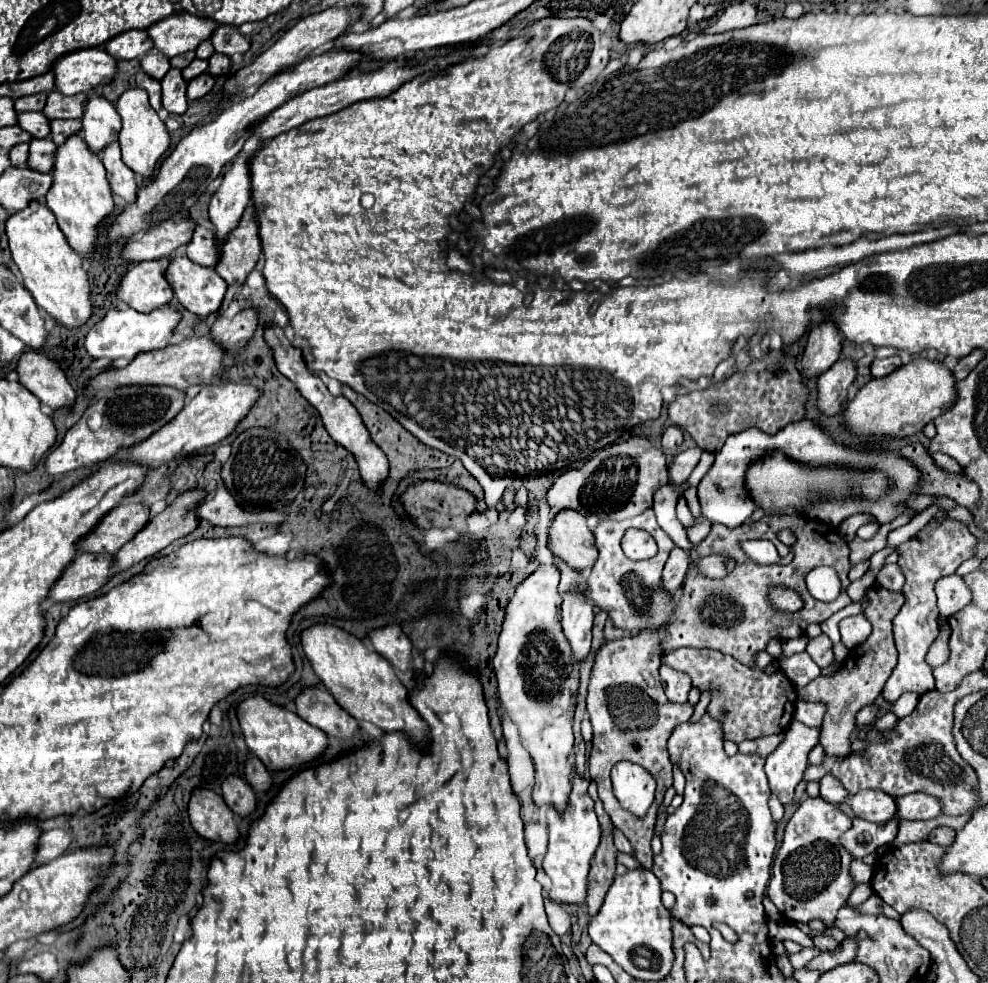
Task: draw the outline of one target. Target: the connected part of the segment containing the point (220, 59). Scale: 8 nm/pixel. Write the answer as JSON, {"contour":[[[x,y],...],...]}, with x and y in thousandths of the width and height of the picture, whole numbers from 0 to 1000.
{"contour":[[[218,54],[214,60],[212,60],[212,74],[216,78],[224,78],[224,76],[232,76],[234,72],[234,60],[230,56],[224,56],[224,54]]]}

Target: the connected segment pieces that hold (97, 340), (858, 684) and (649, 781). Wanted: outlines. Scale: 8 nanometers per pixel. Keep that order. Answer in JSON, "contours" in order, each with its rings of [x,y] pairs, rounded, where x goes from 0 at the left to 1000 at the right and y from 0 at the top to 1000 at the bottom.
{"contours":[[[[159,312],[151,318],[141,318],[137,314],[112,314],[86,343],[86,355],[94,365],[137,365],[141,359],[157,357],[171,351],[175,335],[183,327],[183,318],[173,312]]],[[[880,597],[878,599],[880,605],[880,617],[876,622],[876,628],[882,632],[884,636],[884,644],[878,648],[876,654],[867,656],[865,662],[859,664],[859,668],[855,670],[851,683],[843,689],[827,689],[823,691],[817,699],[807,701],[807,709],[811,713],[831,713],[837,723],[835,723],[835,733],[831,738],[831,758],[835,762],[837,768],[859,768],[859,748],[861,744],[865,744],[865,727],[880,717],[880,709],[890,709],[896,693],[900,691],[902,683],[908,677],[909,664],[904,654],[904,630],[910,624],[912,615],[914,615],[914,603],[902,603],[894,597]]],[[[627,774],[620,784],[620,807],[629,821],[637,823],[645,831],[653,829],[663,813],[663,792],[643,776]]]]}

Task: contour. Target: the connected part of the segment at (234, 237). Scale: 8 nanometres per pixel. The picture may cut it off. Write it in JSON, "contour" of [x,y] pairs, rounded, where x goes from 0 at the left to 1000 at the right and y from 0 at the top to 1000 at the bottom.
{"contour":[[[250,209],[246,215],[242,229],[228,241],[226,247],[226,259],[224,268],[220,270],[220,278],[234,290],[234,300],[230,294],[226,314],[232,310],[232,306],[238,302],[238,294],[246,290],[248,282],[256,276],[260,270],[262,257],[264,257],[264,241],[260,237],[260,215],[256,209]]]}

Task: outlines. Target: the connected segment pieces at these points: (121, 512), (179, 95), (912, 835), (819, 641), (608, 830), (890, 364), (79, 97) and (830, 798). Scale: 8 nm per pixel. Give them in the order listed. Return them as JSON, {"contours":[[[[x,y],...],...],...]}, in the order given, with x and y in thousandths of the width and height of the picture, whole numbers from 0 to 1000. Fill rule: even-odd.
{"contours":[[[[122,512],[82,550],[80,561],[86,563],[112,563],[116,565],[129,550],[133,550],[145,534],[153,528],[151,516],[145,512]]],[[[171,70],[163,80],[165,86],[165,109],[171,115],[187,115],[189,113],[189,84],[181,70]]],[[[983,825],[973,829],[973,831],[963,831],[963,833],[954,833],[954,831],[946,831],[940,835],[912,835],[910,841],[910,849],[906,851],[904,860],[912,862],[916,858],[926,858],[926,856],[936,856],[940,851],[940,847],[948,841],[963,841],[963,843],[973,843],[983,831]]],[[[829,646],[825,650],[819,650],[817,654],[817,664],[821,666],[821,670],[831,679],[839,679],[843,674],[843,654],[839,652],[837,646]]],[[[598,795],[596,809],[602,815],[602,827],[608,837],[608,860],[600,870],[600,880],[596,886],[596,908],[594,908],[594,925],[596,931],[604,931],[610,915],[620,898],[622,880],[624,880],[624,864],[620,860],[620,837],[610,823],[610,817],[604,811],[604,797]]],[[[904,361],[904,363],[898,363],[898,365],[892,365],[892,367],[884,367],[884,371],[882,371],[882,381],[886,384],[886,386],[892,386],[892,384],[896,384],[896,381],[900,381],[900,379],[904,379],[906,375],[910,375],[914,371],[914,367],[912,367],[912,363],[910,361]]],[[[52,93],[44,115],[50,121],[82,121],[86,103],[88,103],[88,95],[78,95],[74,99],[66,99],[64,95]]],[[[835,788],[835,792],[829,793],[829,805],[830,810],[842,818],[854,817],[859,808],[842,788]]]]}

